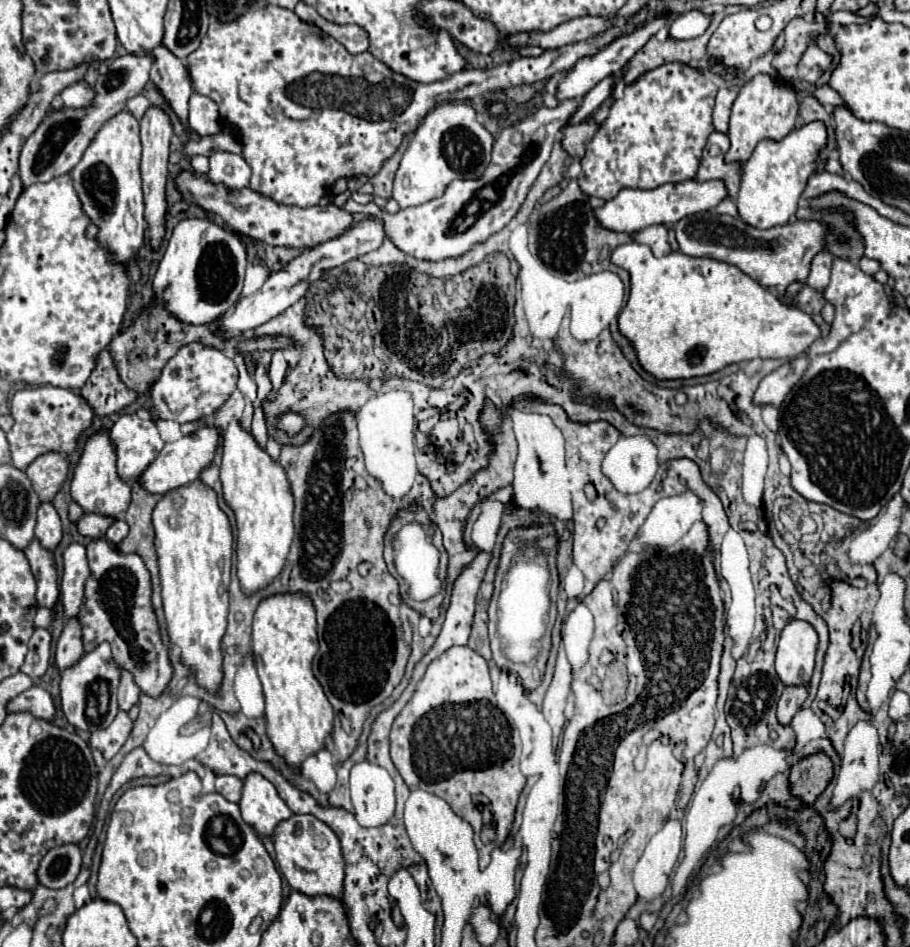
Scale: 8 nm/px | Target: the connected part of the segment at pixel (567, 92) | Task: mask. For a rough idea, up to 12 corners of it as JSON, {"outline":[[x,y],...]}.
{"outline":[[654,19],[638,33],[612,41],[578,61],[558,81],[556,97],[586,95],[618,73],[666,23]]}

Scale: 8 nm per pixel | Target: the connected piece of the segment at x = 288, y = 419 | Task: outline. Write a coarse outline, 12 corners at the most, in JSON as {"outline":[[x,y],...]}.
{"outline":[[296,413],[280,419],[280,429],[290,435],[302,429],[304,421]]}

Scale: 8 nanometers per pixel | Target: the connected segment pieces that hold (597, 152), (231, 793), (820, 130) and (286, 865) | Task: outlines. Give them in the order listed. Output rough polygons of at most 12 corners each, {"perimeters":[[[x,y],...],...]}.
{"perimeters":[[[682,63],[626,85],[586,195],[692,179],[718,87]],[[218,775],[216,791],[228,801],[238,803],[242,779]],[[824,121],[764,139],[744,165],[740,217],[758,229],[796,213],[828,145]],[[314,815],[276,825],[292,889],[342,897],[340,841]]]}

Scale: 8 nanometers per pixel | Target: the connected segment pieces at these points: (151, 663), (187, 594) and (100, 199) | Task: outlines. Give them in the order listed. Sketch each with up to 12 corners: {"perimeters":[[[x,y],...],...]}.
{"perimeters":[[[90,541],[84,651],[108,641],[144,695],[174,671],[138,553]],[[200,479],[152,513],[168,635],[222,681],[232,527]],[[122,109],[72,179],[96,239],[126,263],[146,231],[140,127]]]}

